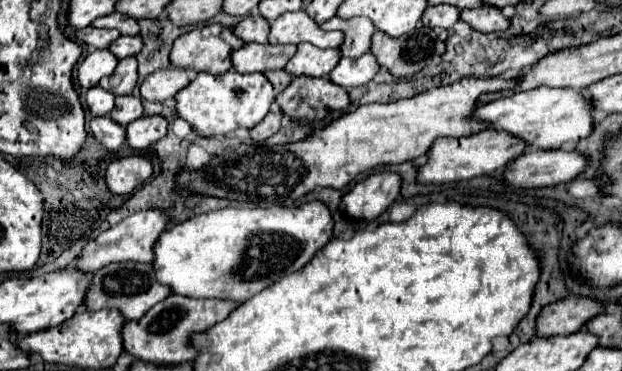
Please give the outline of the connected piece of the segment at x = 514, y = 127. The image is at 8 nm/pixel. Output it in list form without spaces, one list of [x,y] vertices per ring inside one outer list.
[[[537,87],[531,91],[515,93],[511,97],[501,97],[499,101],[491,101],[487,105],[481,105],[475,111],[475,117],[479,121],[489,123],[493,129],[503,129],[513,133],[515,137],[521,137],[529,145],[535,145],[539,149],[561,149],[577,145],[579,139],[585,139],[591,135],[595,125],[595,109],[587,93],[577,89],[549,89],[549,87]]]

